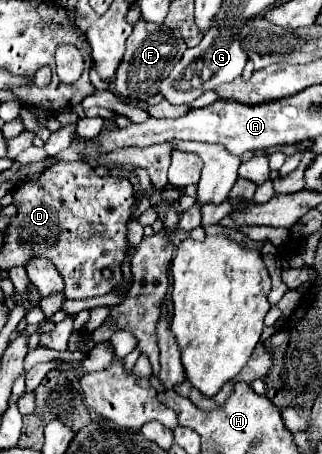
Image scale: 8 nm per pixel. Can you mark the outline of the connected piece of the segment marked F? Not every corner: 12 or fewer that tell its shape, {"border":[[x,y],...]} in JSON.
{"border":[[140,18],[114,78],[144,102],[180,60],[180,32]]}

